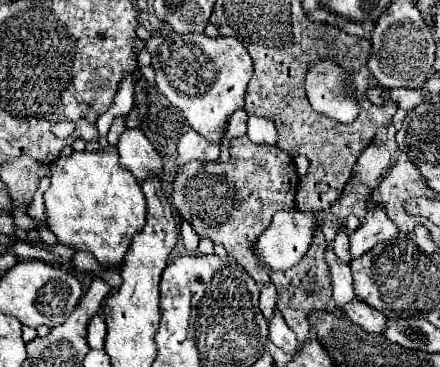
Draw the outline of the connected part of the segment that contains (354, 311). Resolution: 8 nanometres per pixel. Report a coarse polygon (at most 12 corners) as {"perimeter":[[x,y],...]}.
{"perimeter":[[359,299],[345,307],[353,323],[371,335],[385,333],[387,317]]}

